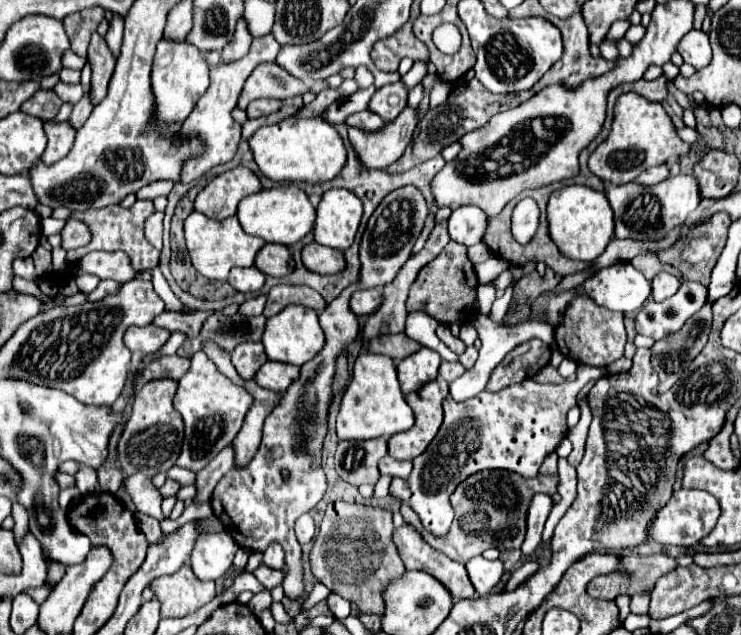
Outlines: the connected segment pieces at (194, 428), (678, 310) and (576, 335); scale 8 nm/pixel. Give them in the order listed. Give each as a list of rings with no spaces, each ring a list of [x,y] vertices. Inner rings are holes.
[[[198,351],[190,359],[190,369],[186,375],[178,381],[178,391],[174,397],[174,409],[184,419],[184,445],[176,465],[194,473],[202,471],[202,467],[206,467],[206,463],[210,463],[210,459],[218,455],[218,451],[226,447],[240,431],[250,405],[252,397],[244,391],[244,387],[234,385],[218,371],[218,367],[206,357],[204,351]]]
[[[682,281],[678,293],[670,299],[662,303],[656,303],[652,299],[646,301],[636,317],[636,331],[658,341],[678,331],[686,323],[686,319],[702,309],[706,299],[708,287],[698,281]]]
[[[574,297],[562,317],[562,323],[558,323],[558,329],[554,329],[558,349],[562,355],[574,359],[576,363],[592,365],[592,367],[608,367],[612,361],[620,359],[624,355],[624,343],[626,343],[626,329],[624,329],[624,315],[620,311],[610,311],[606,307],[598,307],[590,297]]]

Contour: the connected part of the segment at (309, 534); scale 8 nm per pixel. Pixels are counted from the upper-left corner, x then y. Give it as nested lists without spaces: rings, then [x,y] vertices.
[[[302,515],[296,519],[296,537],[300,541],[300,545],[306,545],[314,539],[314,533],[316,533],[316,527],[314,527],[314,521],[310,515]]]

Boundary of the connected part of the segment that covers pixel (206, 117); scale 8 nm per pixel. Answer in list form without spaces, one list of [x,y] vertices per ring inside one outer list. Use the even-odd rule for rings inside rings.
[[[264,35],[264,37],[258,37],[252,41],[252,47],[250,47],[250,53],[236,61],[236,63],[222,63],[220,67],[212,67],[210,69],[210,79],[212,79],[212,85],[208,87],[208,91],[198,99],[194,111],[190,113],[190,117],[184,121],[184,127],[182,127],[182,133],[192,137],[192,135],[200,135],[200,139],[204,141],[206,145],[206,151],[202,157],[196,157],[196,159],[190,159],[186,165],[184,165],[184,171],[182,171],[182,183],[190,183],[198,177],[202,177],[206,171],[210,171],[212,167],[216,165],[222,165],[226,161],[230,161],[238,149],[238,143],[240,143],[240,125],[236,125],[236,121],[232,119],[230,111],[236,107],[236,101],[240,97],[240,91],[242,91],[242,85],[244,81],[248,79],[248,75],[260,65],[260,63],[268,63],[268,61],[274,61],[276,55],[278,55],[278,41],[274,39],[274,35]]]

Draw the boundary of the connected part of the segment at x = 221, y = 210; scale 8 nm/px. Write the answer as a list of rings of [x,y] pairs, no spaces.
[[[236,167],[230,169],[218,177],[214,177],[198,195],[194,201],[194,209],[204,213],[210,219],[226,219],[236,215],[236,207],[242,197],[252,195],[260,191],[258,177],[246,169]]]

